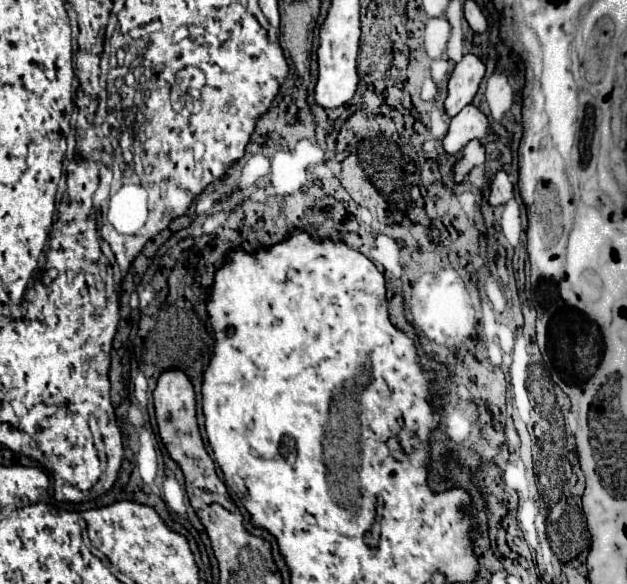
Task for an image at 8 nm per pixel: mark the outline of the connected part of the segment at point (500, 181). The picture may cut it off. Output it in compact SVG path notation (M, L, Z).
M497 172L491 182L491 192L489 192L489 204L491 206L499 206L499 204L505 204L513 198L513 184L509 182L507 174L505 172Z

